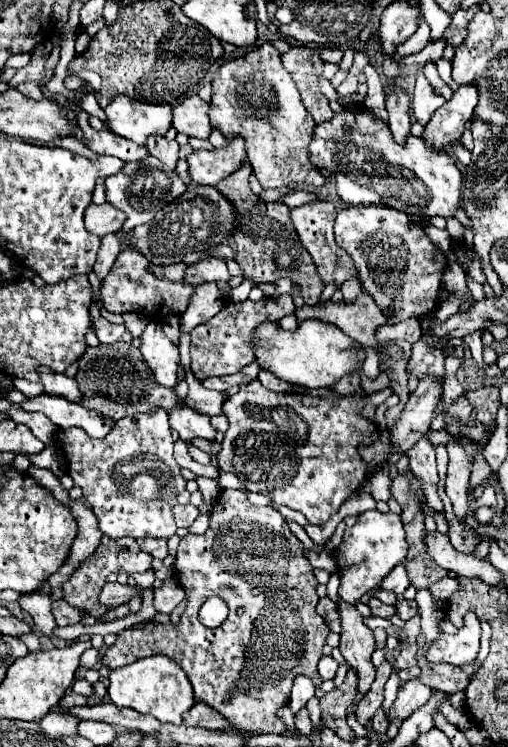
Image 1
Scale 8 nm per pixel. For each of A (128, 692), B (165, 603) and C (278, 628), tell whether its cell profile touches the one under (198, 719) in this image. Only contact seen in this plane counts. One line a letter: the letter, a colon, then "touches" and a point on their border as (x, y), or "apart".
A: touches (186, 711)
B: apart
C: touches (217, 711)

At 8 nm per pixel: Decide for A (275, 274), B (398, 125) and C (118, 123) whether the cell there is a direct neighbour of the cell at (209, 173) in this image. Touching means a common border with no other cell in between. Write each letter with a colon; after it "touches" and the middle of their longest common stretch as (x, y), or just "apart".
A: touches (231, 174)
B: apart
C: apart

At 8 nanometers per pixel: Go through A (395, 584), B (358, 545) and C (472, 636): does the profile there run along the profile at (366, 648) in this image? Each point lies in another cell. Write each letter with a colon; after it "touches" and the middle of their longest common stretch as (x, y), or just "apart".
A: apart
B: touches (347, 602)
C: apart

